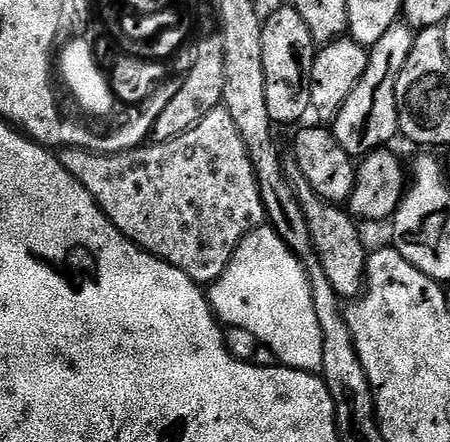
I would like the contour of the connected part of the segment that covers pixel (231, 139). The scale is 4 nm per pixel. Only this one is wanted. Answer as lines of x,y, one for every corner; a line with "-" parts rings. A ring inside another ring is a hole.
224,105
217,106
211,112
207,112
207,116
203,116
203,120
199,120
187,132
183,132
178,138
173,138
169,142
153,142
122,154
96,154
88,148
66,146
60,151
59,157
61,166
67,168
67,172
71,172
71,176
75,176
75,180
79,180
79,184
83,184
83,188
87,188
87,192
91,192
97,207
107,216
107,220
111,220
111,224
115,224
115,228
119,228
119,232
123,232
123,236
127,236
148,254
170,262
175,268
179,268
179,272
187,272
187,276
191,276
191,280
195,280
199,284
212,284
219,276
223,276
223,268
227,268
235,248
239,248
239,244
249,233
259,226
266,225
267,222
263,200
259,196
259,188
251,168
251,160
240,140
235,140
231,112
227,112

